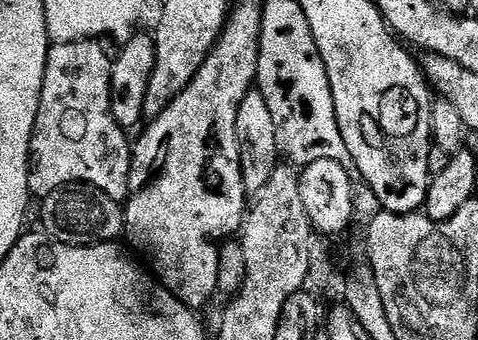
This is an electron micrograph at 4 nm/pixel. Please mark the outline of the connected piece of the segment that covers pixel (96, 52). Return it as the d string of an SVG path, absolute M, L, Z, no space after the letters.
M78 39L72 43L52 42L47 48L45 81L41 89L41 101L37 109L35 128L31 134L31 157L27 168L29 189L31 190L32 196L42 197L48 195L65 183L92 183L97 189L109 193L109 197L113 197L113 201L121 204L126 204L127 202L127 194L131 192L131 152L133 150L133 143L130 138L127 140L128 132L120 127L118 121L111 116L111 64L113 59L110 54L107 56L107 51L101 44L102 42L94 39Z

